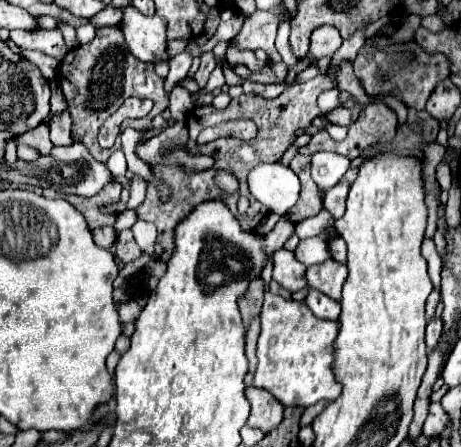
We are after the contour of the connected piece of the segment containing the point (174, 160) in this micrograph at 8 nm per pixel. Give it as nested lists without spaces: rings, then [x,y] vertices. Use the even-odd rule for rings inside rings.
[[[176,122],[168,126],[162,134],[146,140],[138,146],[138,158],[142,158],[148,166],[156,164],[180,164],[188,170],[206,170],[212,168],[214,162],[208,156],[190,156],[184,146],[188,140],[188,128],[184,122]]]

